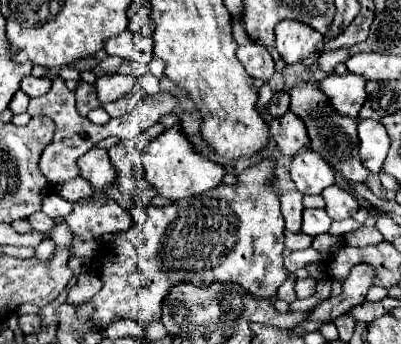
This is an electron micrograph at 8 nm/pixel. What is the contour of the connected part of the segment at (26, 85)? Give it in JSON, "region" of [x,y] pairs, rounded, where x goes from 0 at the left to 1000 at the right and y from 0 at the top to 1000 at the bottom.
{"region":[[[65,221],[55,238],[50,238],[50,262],[60,273],[70,273],[75,285],[90,285],[90,279],[110,279],[120,262],[125,262],[125,233],[110,233],[110,227],[85,227],[85,221]]]}

